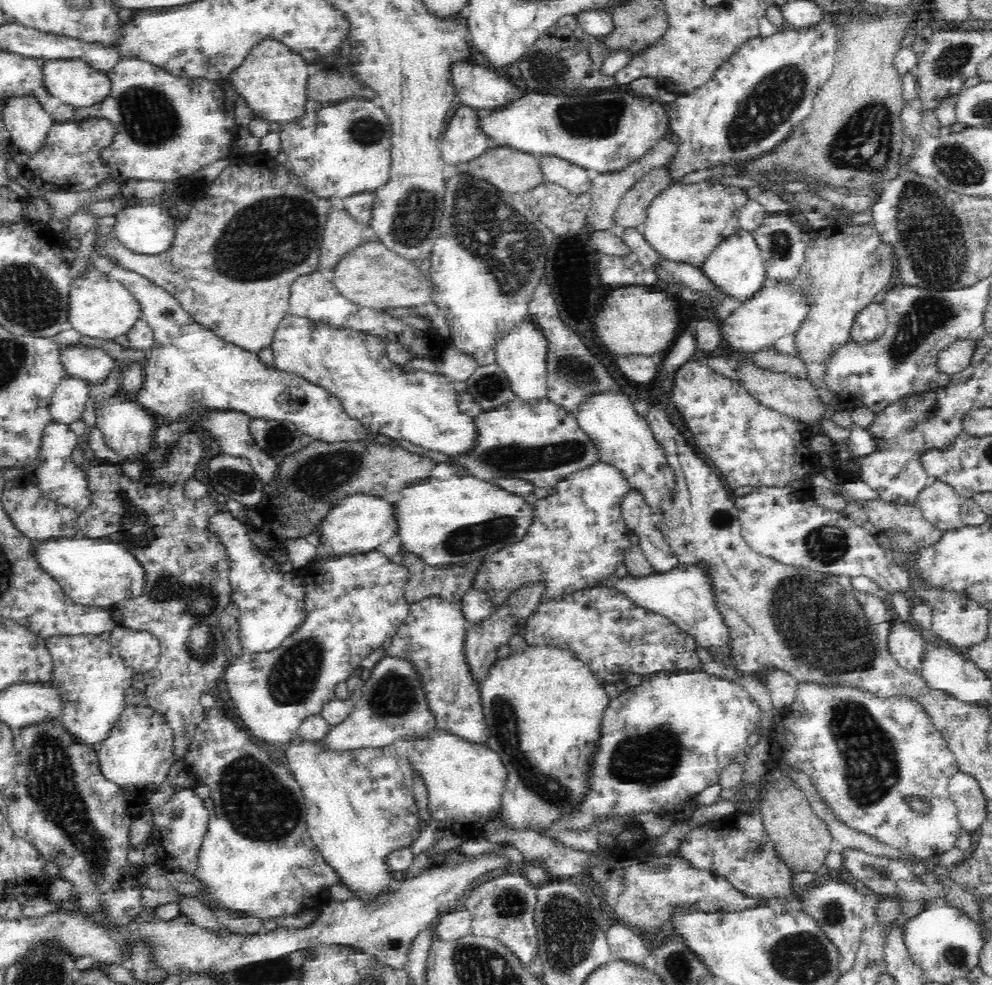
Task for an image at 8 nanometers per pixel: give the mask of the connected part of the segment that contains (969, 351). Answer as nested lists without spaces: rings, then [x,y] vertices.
[[[970,338],[956,340],[938,352],[934,366],[939,374],[950,378],[958,376],[968,368],[968,365],[972,364],[976,348],[976,340]]]

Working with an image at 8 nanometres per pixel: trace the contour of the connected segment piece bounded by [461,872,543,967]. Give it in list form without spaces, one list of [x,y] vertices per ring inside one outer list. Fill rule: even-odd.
[[[524,872],[507,873],[485,881],[472,888],[464,897],[464,906],[474,913],[471,932],[478,936],[498,937],[519,956],[519,960],[528,964],[538,954],[538,935],[535,921],[538,892],[542,884],[530,882]]]

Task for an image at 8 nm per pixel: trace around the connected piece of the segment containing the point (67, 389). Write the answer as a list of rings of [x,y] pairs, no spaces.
[[[65,376],[58,383],[50,401],[52,420],[68,425],[80,419],[91,397],[88,385],[86,381]]]

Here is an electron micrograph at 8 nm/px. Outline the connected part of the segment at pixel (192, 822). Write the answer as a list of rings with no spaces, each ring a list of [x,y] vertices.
[[[196,785],[176,792],[166,802],[154,806],[152,811],[154,826],[148,842],[161,848],[160,857],[156,862],[156,869],[182,867],[182,869],[186,869],[186,871],[193,874],[196,853],[203,841],[211,814],[211,811],[204,804],[204,799],[198,796]]]

